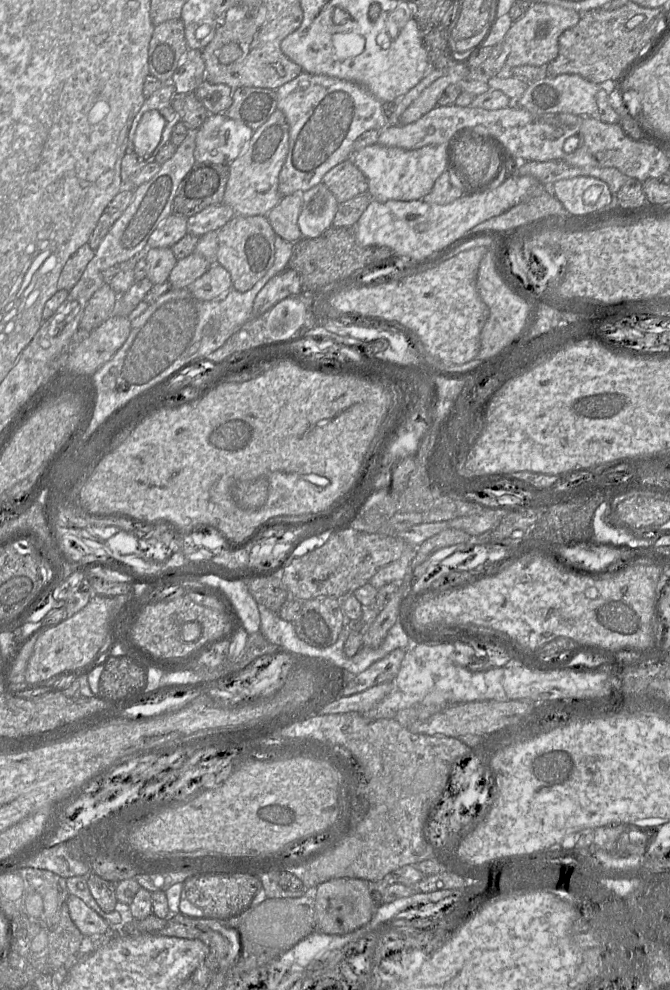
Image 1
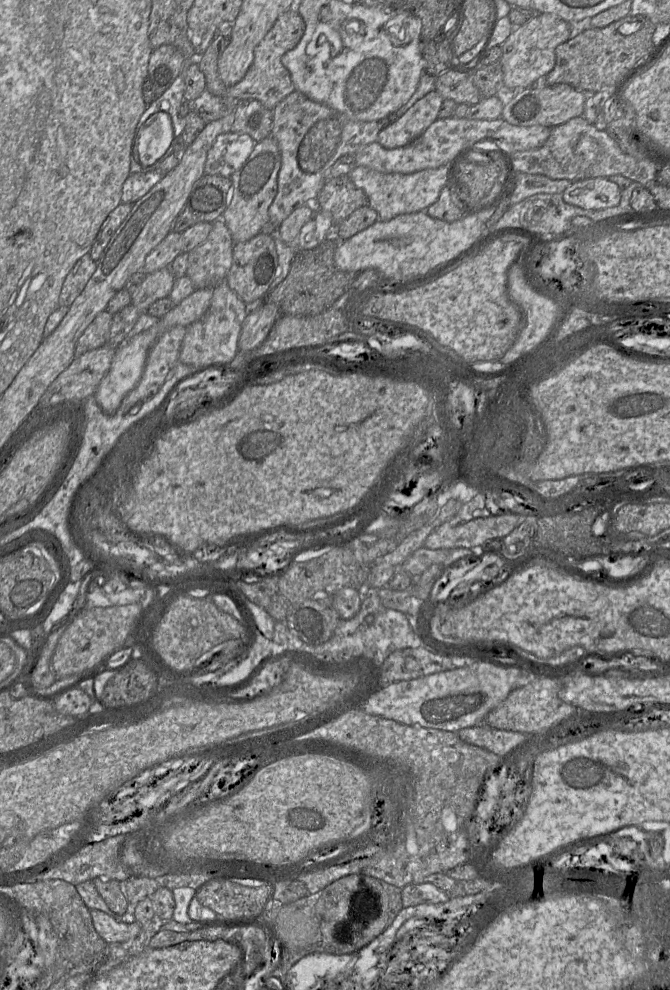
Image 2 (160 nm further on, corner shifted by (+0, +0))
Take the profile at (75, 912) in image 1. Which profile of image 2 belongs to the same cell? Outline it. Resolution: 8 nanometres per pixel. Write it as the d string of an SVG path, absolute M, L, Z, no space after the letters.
M91 909L90 913L95 930L108 944L123 943L140 933L141 924L136 921L133 923L118 922L103 911L96 909Z

